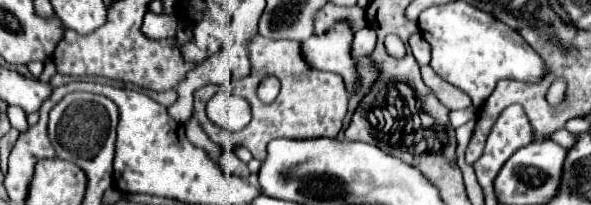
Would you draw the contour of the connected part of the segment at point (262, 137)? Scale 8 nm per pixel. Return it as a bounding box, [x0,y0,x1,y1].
[195,35,347,161]

